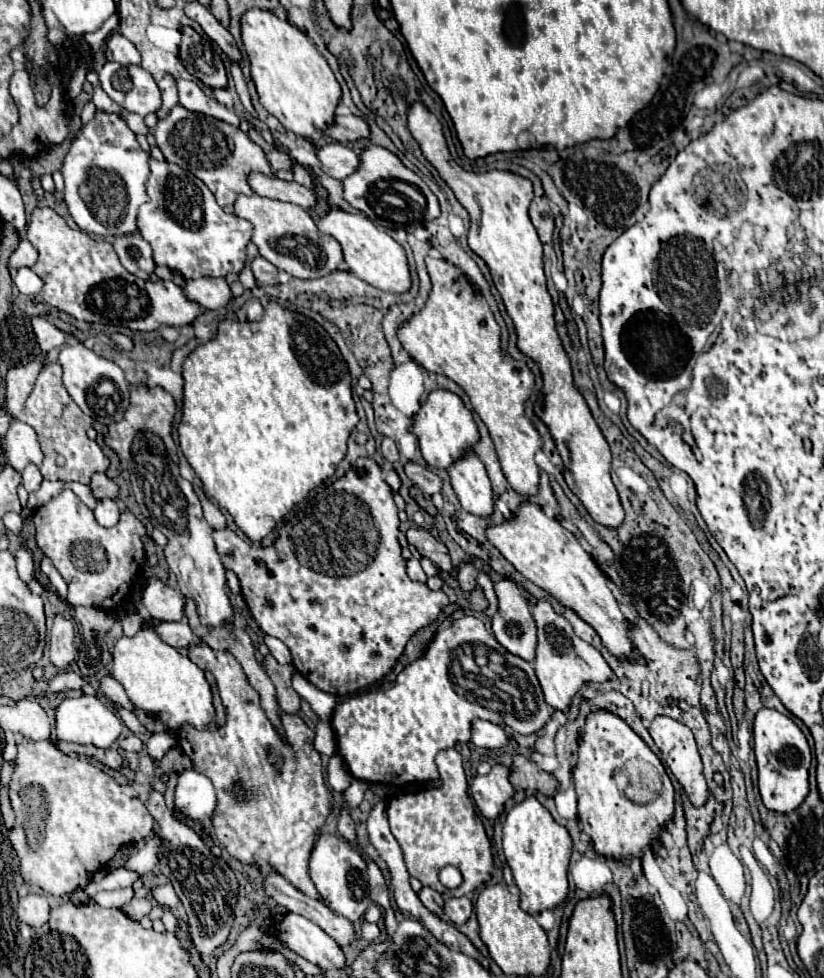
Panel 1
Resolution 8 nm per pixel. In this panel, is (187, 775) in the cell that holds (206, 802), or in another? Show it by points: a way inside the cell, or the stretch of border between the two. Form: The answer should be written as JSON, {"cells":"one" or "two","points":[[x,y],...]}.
{"cells":"one","points":[[201,791]]}

